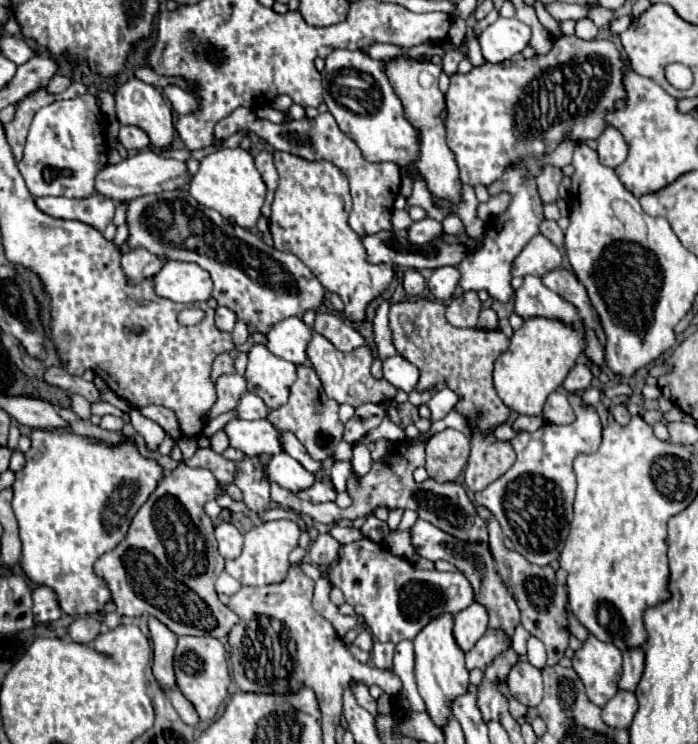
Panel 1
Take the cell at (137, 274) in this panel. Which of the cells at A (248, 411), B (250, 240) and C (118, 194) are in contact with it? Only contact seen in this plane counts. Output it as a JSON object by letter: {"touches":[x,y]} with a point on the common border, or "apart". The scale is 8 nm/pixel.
{"A":"apart","B":{"touches":[148,250]},"C":"apart"}

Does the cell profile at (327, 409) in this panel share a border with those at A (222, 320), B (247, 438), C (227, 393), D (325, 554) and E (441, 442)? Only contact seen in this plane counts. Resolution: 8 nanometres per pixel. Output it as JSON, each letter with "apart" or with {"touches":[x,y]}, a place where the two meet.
{"A":"apart","B":{"touches":[273,424]},"C":"apart","D":"apart","E":"apart"}

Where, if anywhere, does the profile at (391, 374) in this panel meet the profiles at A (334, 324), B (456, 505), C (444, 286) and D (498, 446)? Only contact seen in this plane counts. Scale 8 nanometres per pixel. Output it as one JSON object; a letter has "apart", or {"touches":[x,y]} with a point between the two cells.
{"A":"apart","B":"apart","C":"apart","D":{"touches":[412,364]}}

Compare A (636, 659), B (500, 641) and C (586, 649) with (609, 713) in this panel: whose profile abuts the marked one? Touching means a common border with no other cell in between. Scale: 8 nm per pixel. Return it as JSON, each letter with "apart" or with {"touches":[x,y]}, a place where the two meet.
{"A":{"touches":[627,689]},"B":"apart","C":{"touches":[610,698]}}

